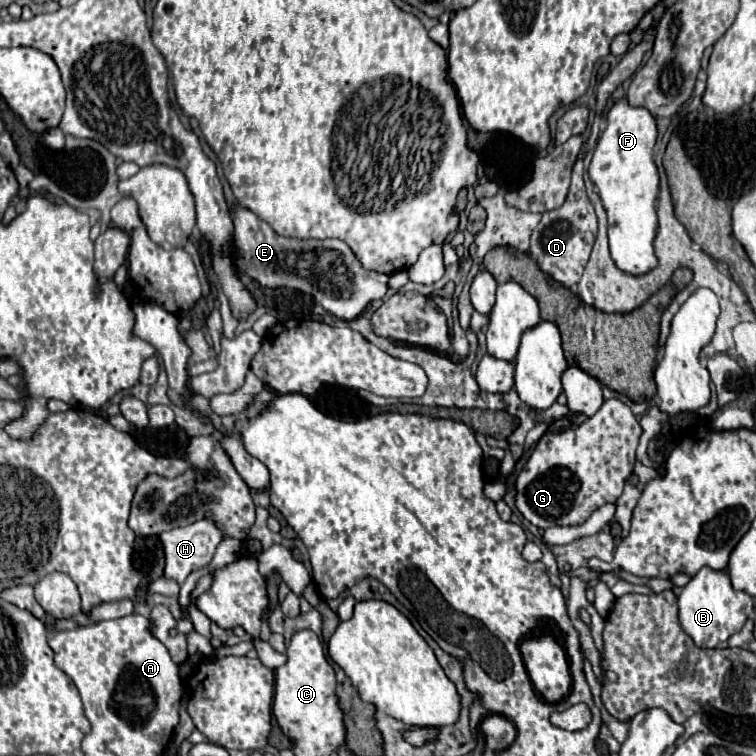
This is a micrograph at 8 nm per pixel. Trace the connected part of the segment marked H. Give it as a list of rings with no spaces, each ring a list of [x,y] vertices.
[[[200,520],[162,532],[160,540],[165,554],[164,576],[182,585],[194,570],[208,566],[216,546],[222,542],[222,532],[214,522]]]

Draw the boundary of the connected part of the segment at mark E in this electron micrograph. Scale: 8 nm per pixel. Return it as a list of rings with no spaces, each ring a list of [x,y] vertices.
[[[236,204],[234,216],[234,254],[240,274],[252,276],[256,282],[268,288],[294,288],[312,294],[330,314],[340,320],[354,320],[362,310],[386,294],[388,276],[372,270],[364,270],[354,258],[352,250],[342,240],[298,240],[276,234],[254,212]]]

